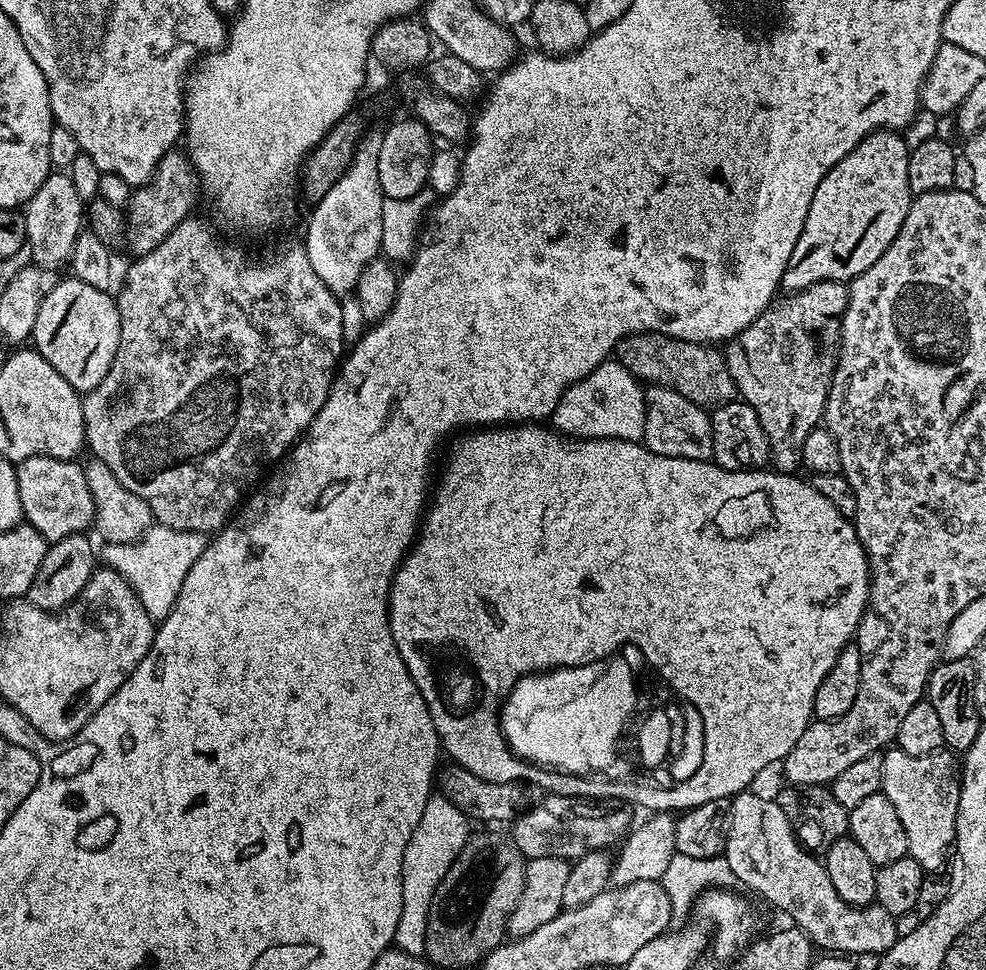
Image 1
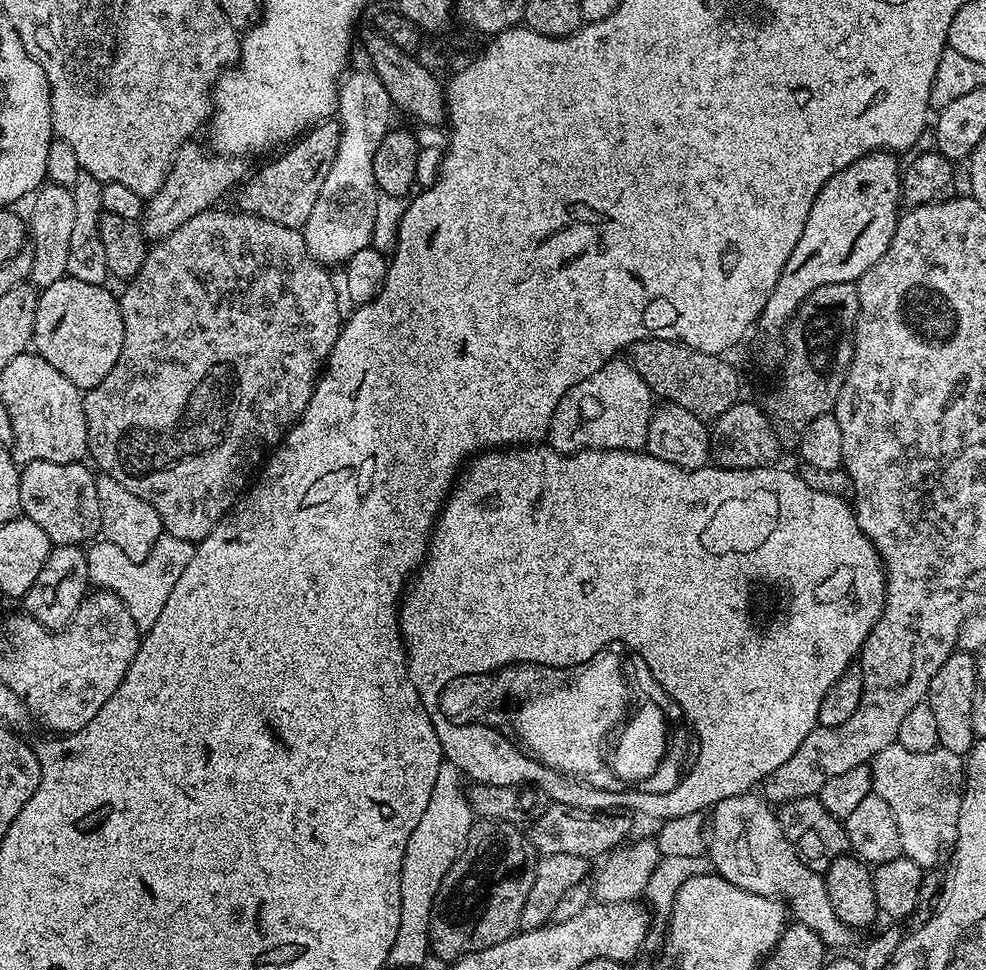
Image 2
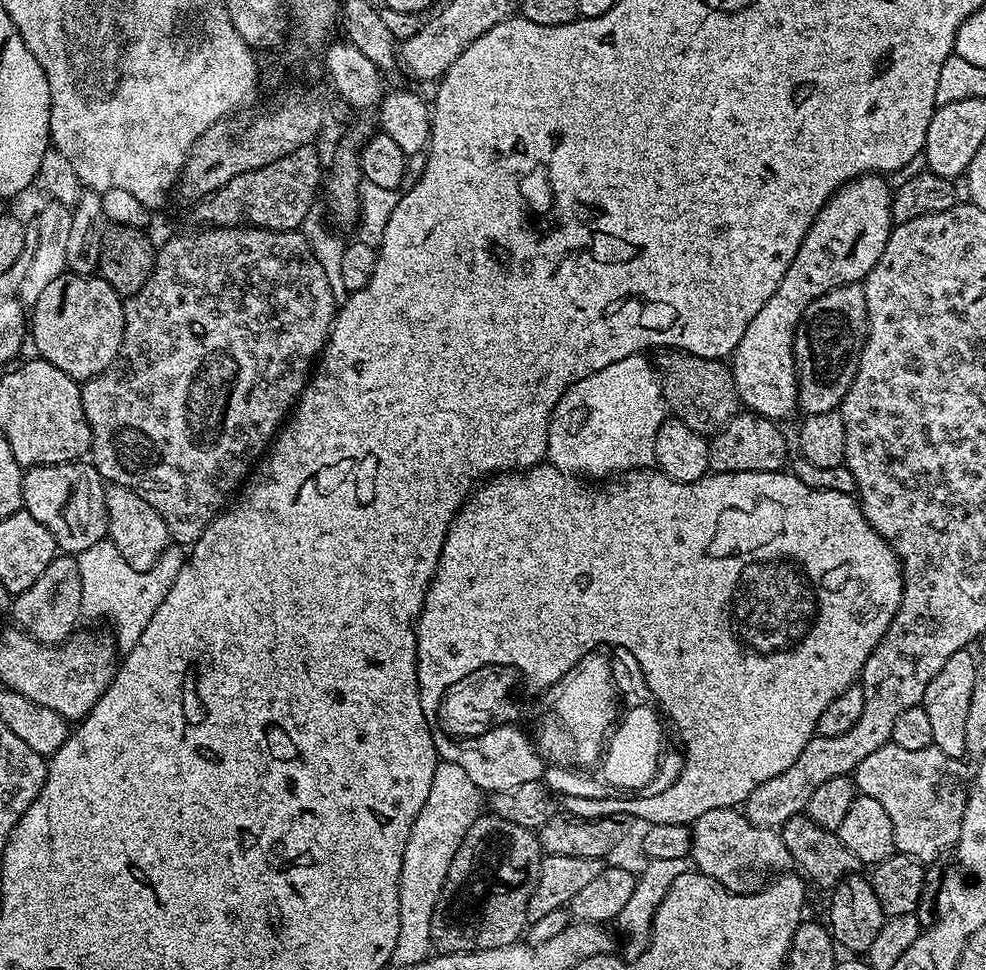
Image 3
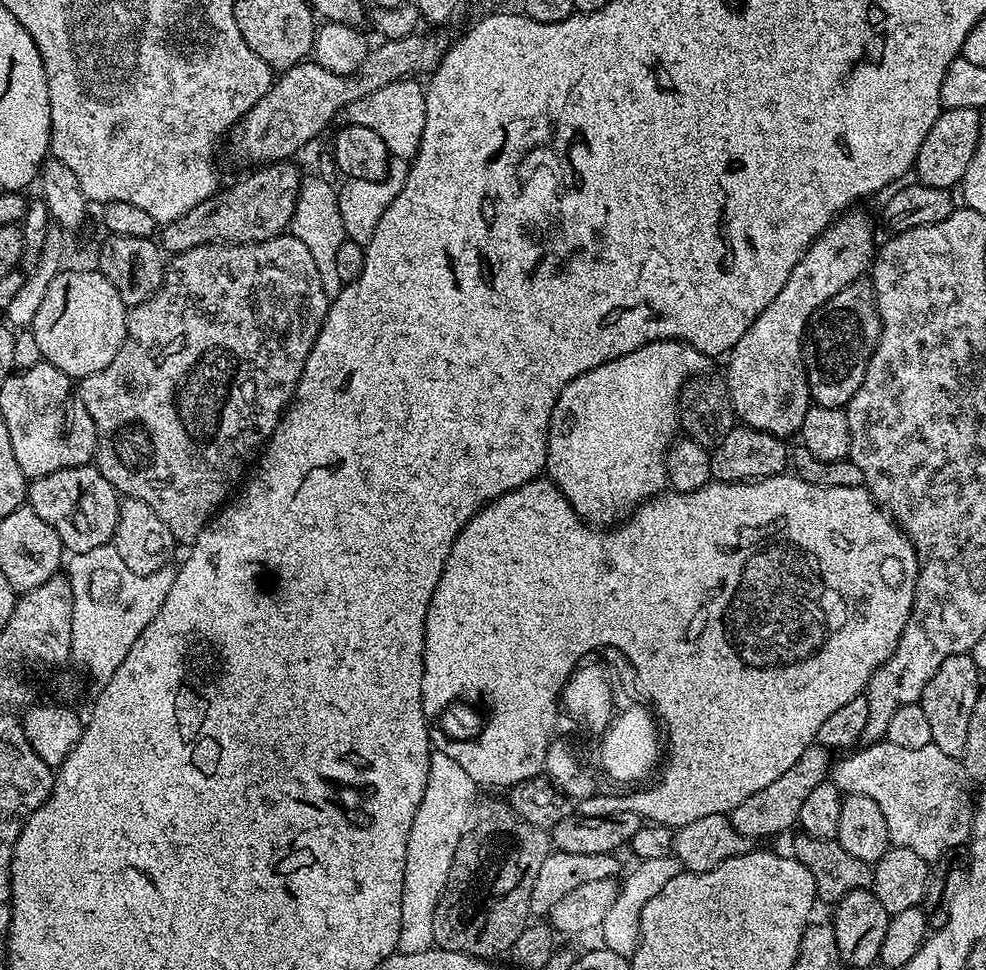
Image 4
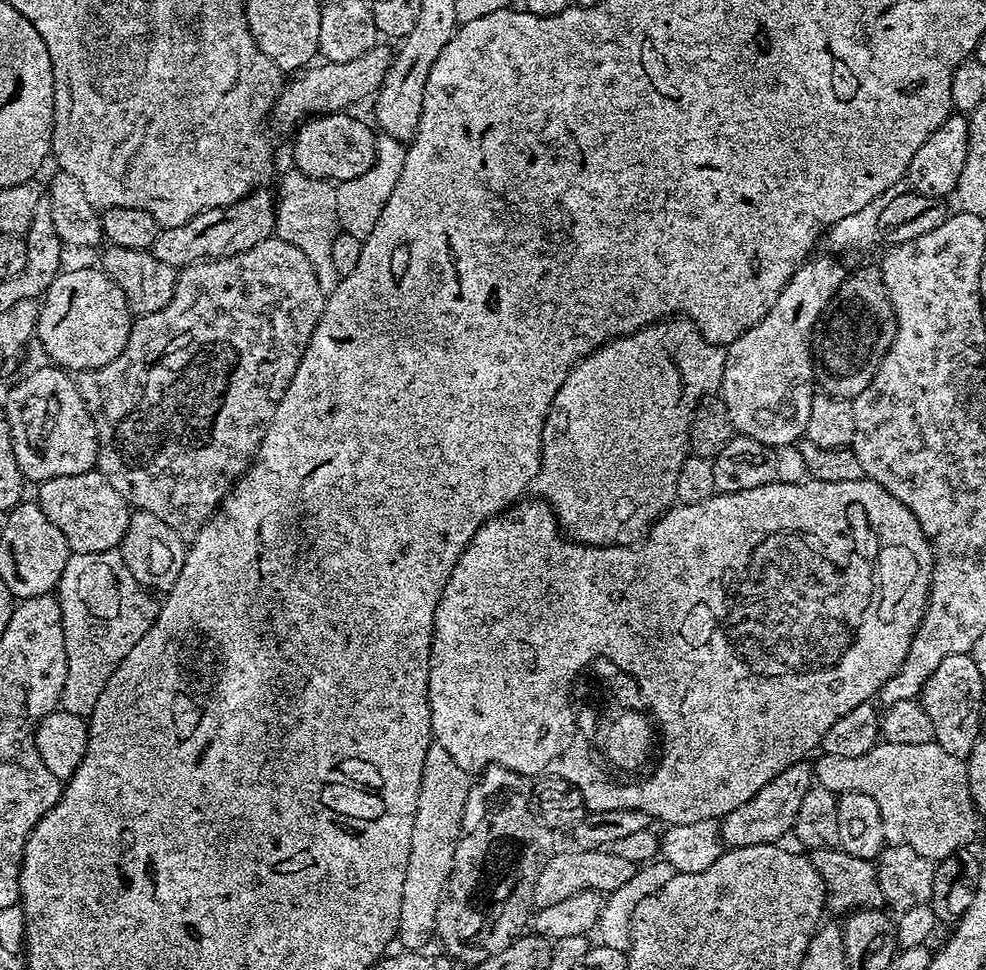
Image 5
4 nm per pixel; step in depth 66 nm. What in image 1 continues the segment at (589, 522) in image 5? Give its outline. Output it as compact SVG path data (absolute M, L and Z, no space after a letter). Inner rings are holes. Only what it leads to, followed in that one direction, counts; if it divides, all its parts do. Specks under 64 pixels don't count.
M609 358L586 378L564 391L558 406L551 414L550 424L565 438L640 442L644 438L647 413L648 402L641 381L631 372L627 372L615 359Z

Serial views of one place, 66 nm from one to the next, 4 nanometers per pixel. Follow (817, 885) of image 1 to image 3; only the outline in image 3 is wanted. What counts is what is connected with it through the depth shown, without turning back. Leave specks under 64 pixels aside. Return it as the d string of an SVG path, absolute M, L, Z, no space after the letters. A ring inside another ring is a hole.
M739 807L706 810L706 814L702 814L702 818L694 821L691 830L692 851L690 859L695 871L702 872L705 876L712 876L733 890L743 889L745 887L744 880L750 879L752 872L764 872L767 868L780 868L784 863L787 865L790 860L779 831L774 828L754 826L754 822L750 822Z

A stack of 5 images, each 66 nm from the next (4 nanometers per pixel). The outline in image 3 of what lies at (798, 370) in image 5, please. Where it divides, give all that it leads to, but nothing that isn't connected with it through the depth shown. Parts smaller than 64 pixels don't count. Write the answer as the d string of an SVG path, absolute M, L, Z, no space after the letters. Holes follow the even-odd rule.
M865 174L843 184L826 206L814 218L810 230L804 235L794 262L786 270L778 290L770 294L766 306L754 314L754 322L746 326L742 342L730 357L732 377L740 395L740 403L747 411L757 412L768 420L784 422L800 403L800 387L796 385L796 355L794 338L796 327L804 319L806 306L822 294L843 284L863 281L864 277L882 258L890 238L893 189L883 175Z

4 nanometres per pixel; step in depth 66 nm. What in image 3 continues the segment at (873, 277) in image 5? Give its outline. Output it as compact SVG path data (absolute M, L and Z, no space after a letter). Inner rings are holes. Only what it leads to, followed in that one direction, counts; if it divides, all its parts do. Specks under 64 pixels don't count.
M863 283L843 284L810 302L804 311L804 319L796 327L794 354L796 355L796 385L800 387L799 411L804 416L813 416L823 412L834 412L846 398L862 358L864 340L868 337L868 311Z

